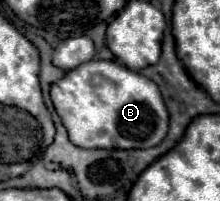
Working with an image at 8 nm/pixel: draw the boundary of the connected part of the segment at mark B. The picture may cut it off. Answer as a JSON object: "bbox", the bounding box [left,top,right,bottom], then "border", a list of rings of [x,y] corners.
{"bbox":[51,59,167,149],"border":[[[93,59],[51,85],[51,101],[73,145],[83,149],[147,149],[167,135],[167,107],[159,87],[115,61]]]}

